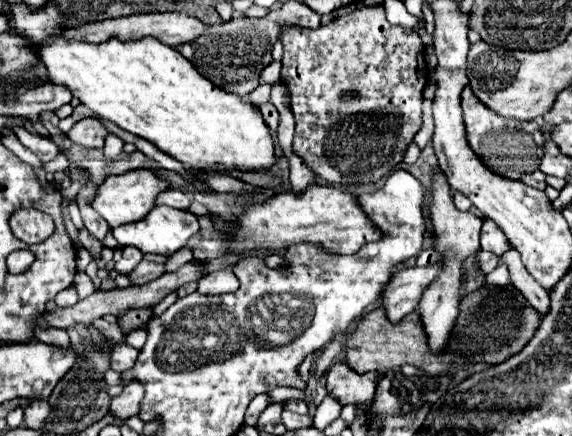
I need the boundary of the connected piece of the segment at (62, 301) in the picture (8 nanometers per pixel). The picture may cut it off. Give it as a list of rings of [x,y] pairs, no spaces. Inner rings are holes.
[[[73,286],[61,290],[61,292],[55,296],[57,306],[71,306],[71,304],[75,304],[77,300],[79,300],[79,296],[77,296],[77,290],[75,290]]]

